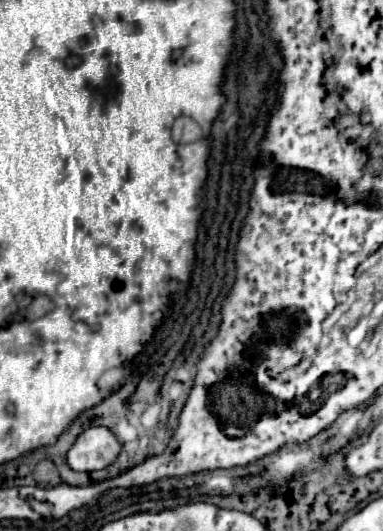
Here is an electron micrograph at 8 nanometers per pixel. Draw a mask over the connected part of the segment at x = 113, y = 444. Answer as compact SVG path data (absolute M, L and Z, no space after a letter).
M107 427L87 429L69 451L67 463L73 471L99 471L109 467L121 451L119 441Z

